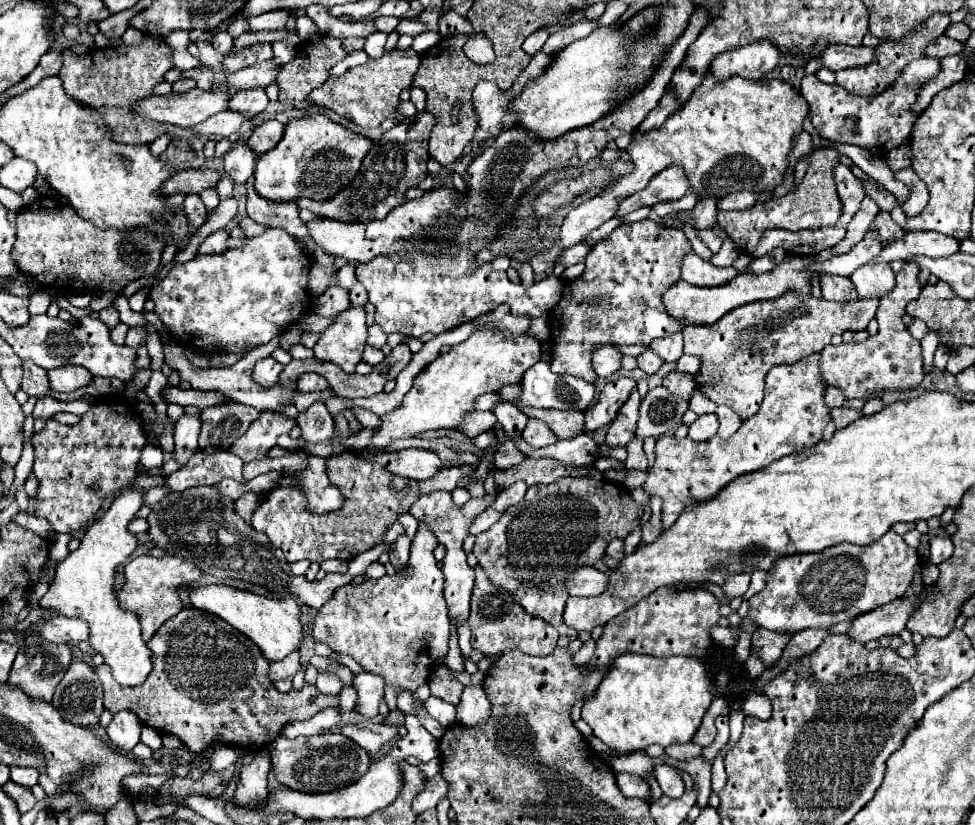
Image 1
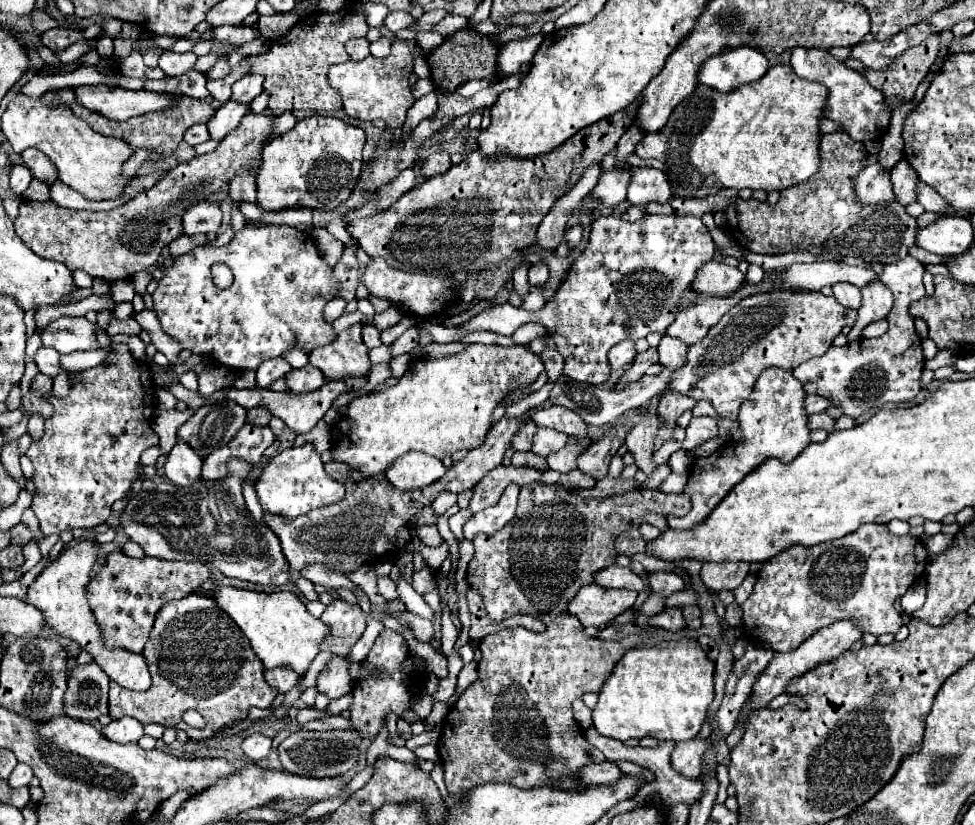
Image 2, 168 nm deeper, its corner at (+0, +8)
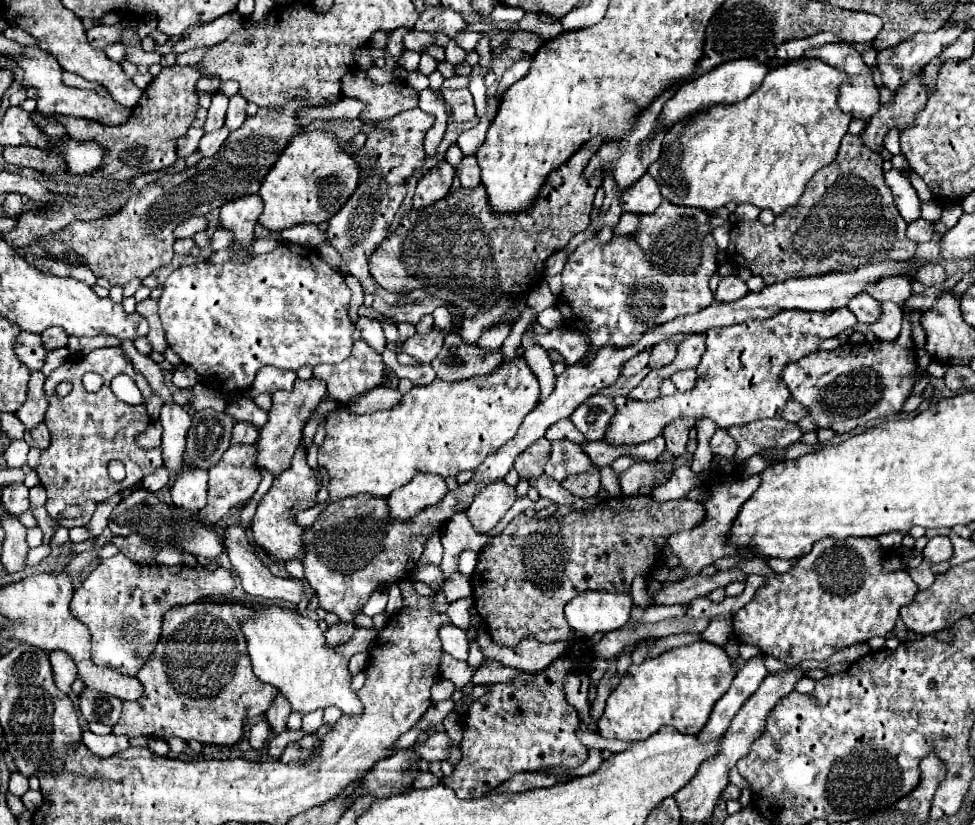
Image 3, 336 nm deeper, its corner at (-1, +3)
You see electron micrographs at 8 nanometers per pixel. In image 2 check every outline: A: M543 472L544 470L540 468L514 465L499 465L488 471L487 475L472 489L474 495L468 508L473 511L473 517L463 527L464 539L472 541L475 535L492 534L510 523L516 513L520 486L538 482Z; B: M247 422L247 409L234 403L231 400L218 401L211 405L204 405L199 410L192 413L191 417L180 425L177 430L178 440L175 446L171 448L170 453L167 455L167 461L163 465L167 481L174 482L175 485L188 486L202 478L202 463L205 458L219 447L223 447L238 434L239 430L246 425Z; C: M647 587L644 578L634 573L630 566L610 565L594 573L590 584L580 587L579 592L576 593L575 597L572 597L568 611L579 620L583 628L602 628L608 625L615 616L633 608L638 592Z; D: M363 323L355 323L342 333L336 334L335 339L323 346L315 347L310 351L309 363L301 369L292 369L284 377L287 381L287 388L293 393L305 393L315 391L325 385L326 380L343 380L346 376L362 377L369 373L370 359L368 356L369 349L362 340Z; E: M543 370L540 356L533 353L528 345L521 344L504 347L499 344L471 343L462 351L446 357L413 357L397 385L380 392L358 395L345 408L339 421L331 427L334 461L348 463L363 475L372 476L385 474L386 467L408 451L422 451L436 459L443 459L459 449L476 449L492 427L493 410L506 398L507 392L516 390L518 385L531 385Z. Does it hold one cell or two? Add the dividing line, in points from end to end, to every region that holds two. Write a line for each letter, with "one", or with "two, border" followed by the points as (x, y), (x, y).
A: two, border (519, 486), (510, 483), (502, 491), (497, 502), (491, 503), (473, 514)
B: two, border (178, 439), (182, 438), (185, 440), (203, 460)
C: two, border (592, 583), (609, 588), (631, 588), (637, 592)
D: two, border (308, 363), (315, 366), (326, 379)
E: one

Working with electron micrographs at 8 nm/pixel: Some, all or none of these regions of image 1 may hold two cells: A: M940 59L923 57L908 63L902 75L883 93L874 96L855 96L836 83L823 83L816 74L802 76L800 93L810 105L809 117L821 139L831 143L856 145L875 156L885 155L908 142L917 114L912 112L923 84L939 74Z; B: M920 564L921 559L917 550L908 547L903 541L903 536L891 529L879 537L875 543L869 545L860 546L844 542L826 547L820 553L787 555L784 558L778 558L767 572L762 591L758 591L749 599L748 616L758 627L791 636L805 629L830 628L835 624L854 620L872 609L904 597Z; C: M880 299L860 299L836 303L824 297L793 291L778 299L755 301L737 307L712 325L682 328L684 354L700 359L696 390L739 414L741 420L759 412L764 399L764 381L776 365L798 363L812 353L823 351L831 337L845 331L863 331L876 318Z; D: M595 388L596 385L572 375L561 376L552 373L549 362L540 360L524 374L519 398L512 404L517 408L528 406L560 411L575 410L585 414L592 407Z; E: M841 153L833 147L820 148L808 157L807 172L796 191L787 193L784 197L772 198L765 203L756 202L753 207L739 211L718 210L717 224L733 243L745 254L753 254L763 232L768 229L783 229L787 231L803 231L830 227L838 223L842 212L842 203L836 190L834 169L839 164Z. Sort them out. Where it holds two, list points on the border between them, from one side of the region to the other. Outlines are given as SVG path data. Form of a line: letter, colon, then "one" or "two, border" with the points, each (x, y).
A: one
B: one
C: one
D: one
E: one

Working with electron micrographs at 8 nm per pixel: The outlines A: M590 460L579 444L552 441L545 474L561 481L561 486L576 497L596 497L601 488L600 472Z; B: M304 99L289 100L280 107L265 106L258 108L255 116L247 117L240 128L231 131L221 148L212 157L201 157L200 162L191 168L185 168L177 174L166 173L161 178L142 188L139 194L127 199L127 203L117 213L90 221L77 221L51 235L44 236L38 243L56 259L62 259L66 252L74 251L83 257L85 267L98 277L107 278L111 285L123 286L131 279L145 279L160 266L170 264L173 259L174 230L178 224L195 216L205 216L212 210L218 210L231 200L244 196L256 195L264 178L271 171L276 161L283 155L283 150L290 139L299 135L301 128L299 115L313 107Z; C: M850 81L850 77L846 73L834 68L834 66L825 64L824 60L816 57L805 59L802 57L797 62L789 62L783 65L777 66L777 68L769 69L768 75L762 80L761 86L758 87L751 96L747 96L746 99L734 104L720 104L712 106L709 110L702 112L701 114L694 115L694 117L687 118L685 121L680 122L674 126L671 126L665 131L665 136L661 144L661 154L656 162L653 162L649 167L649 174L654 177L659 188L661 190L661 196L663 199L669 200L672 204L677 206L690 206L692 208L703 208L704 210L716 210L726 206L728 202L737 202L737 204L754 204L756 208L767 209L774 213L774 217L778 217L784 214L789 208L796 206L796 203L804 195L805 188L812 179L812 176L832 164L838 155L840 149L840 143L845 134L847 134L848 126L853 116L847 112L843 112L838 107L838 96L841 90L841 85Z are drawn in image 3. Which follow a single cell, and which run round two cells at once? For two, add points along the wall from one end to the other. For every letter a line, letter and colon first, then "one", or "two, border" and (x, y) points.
A: two, border (593, 465), (589, 471), (568, 475), (561, 481)
B: one
C: one

